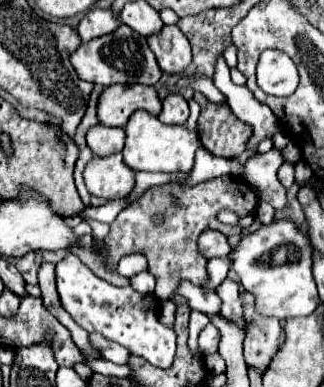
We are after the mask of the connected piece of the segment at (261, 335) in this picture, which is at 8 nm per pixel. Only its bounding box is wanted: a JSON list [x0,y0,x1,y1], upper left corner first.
[240,285,282,371]

